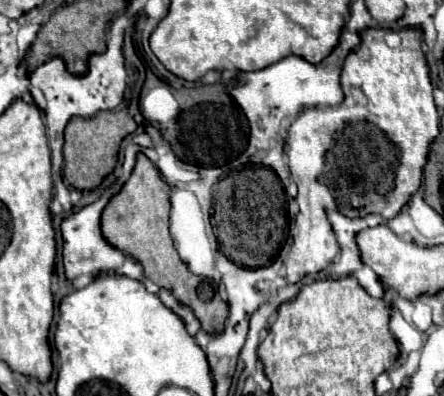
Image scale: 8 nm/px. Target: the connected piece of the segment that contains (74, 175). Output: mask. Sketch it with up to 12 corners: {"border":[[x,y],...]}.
{"border":[[127,111],[75,117],[65,129],[63,179],[95,189],[137,129]]}

